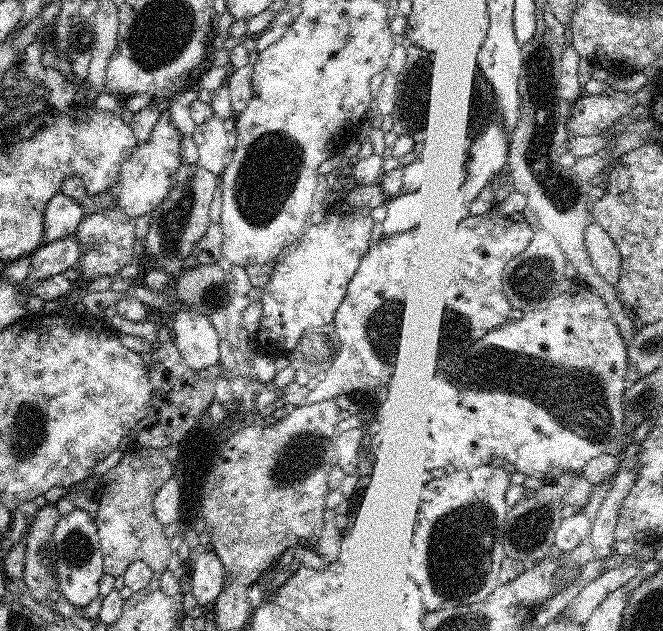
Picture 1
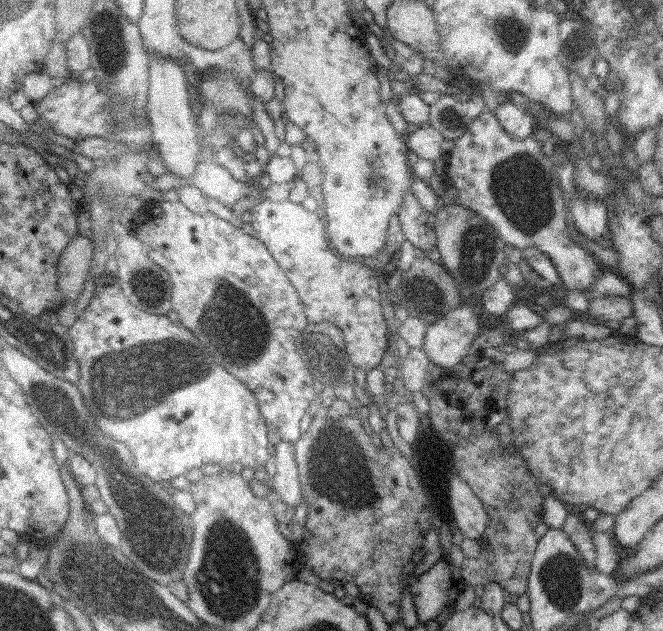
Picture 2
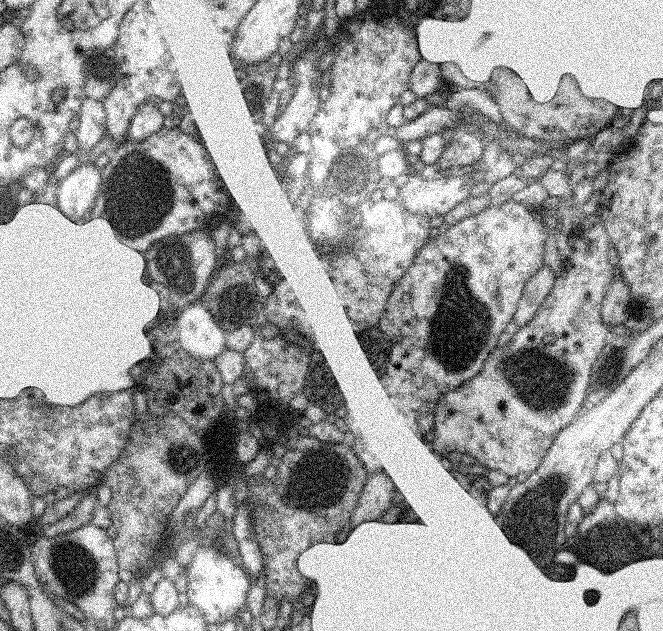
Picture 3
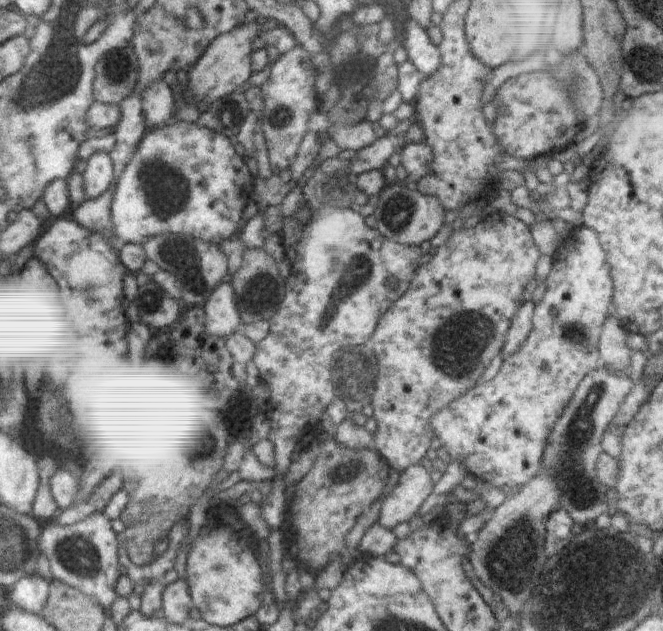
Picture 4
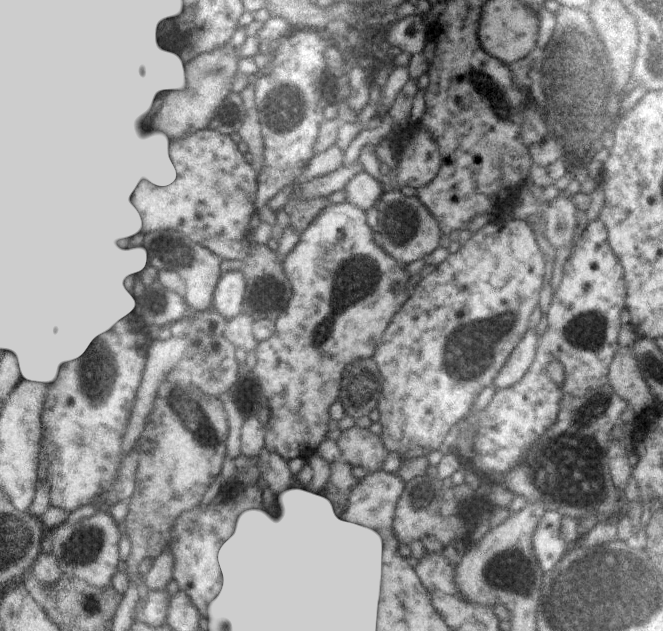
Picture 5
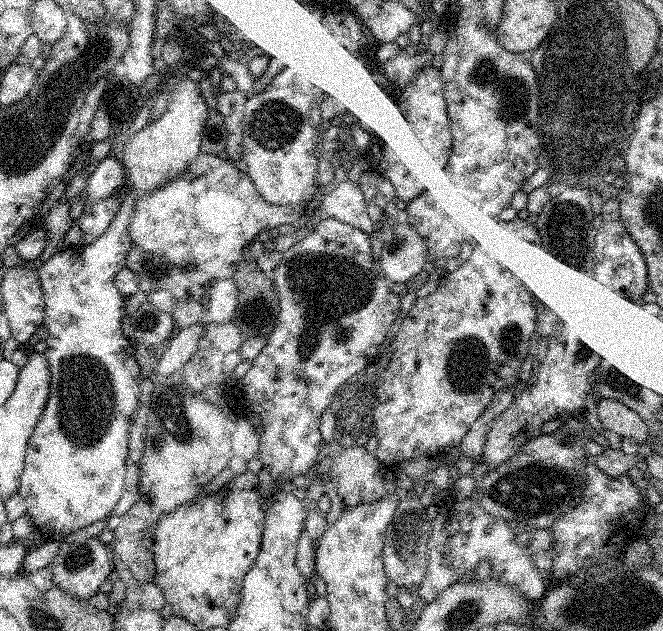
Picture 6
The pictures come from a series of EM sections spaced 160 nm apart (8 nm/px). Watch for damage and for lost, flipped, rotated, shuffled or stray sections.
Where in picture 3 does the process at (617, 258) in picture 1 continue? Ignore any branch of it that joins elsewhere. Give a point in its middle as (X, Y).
(616, 305)

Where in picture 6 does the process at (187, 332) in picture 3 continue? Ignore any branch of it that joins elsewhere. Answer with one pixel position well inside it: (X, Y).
(224, 298)

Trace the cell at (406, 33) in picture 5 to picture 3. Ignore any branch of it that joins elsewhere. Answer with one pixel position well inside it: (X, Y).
(560, 97)

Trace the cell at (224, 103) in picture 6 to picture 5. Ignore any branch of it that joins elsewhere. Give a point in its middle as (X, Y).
(251, 131)

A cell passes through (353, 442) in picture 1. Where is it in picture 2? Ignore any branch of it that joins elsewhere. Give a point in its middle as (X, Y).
(286, 484)

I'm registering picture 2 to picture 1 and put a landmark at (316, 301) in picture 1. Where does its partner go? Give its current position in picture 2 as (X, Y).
(324, 295)

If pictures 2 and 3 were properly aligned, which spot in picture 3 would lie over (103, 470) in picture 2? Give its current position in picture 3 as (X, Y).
(575, 466)

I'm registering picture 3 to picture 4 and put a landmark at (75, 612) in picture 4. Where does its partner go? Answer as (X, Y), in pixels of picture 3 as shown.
(72, 614)

